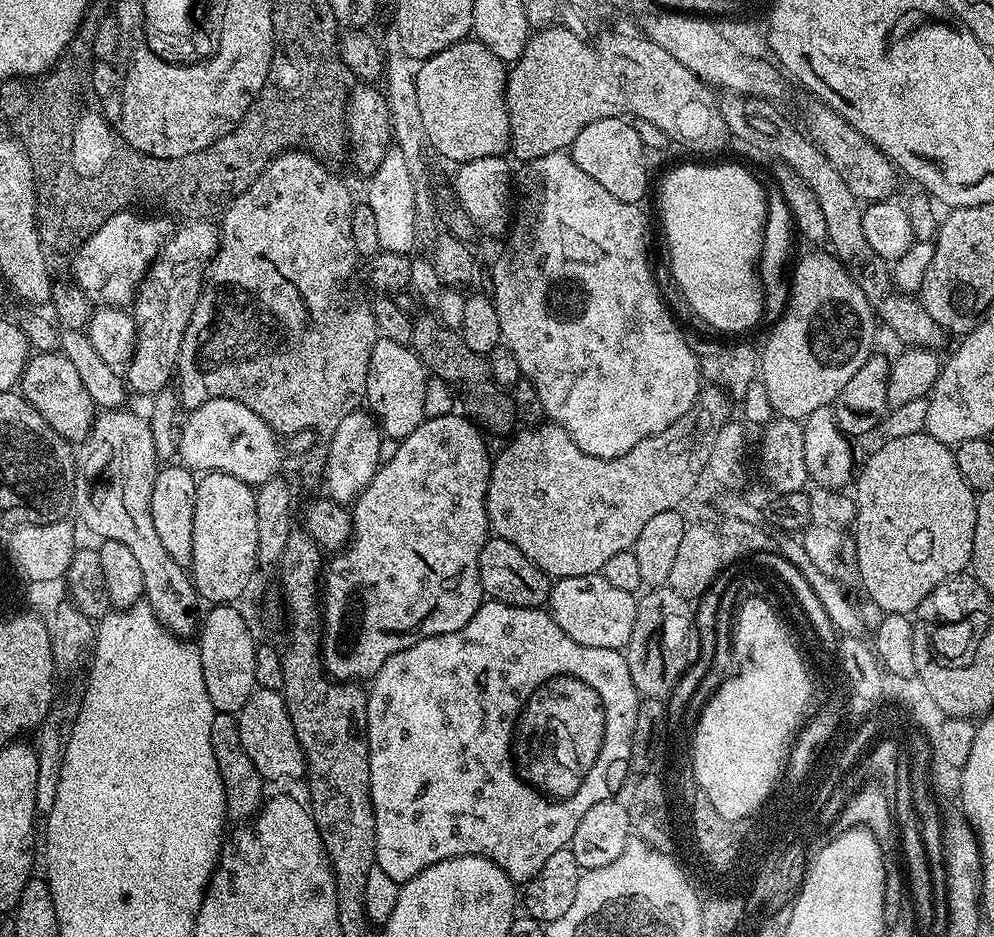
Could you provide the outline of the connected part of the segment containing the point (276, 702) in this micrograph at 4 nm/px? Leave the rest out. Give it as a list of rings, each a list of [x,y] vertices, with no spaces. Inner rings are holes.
[[[257,687],[236,716],[236,732],[240,736],[242,750],[246,750],[250,762],[254,762],[258,774],[265,781],[296,780],[305,775],[304,752],[294,734],[288,707],[280,692]]]

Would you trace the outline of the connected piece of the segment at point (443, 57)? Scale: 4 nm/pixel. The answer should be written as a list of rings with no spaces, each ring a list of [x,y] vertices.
[[[475,38],[446,46],[415,69],[418,109],[422,125],[438,157],[456,160],[457,165],[474,158],[504,156],[509,151],[510,118],[504,91],[509,69]]]

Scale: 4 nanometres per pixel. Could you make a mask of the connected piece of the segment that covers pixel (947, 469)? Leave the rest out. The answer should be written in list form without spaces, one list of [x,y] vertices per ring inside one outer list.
[[[922,431],[918,434],[906,434],[906,438],[885,439],[884,445],[869,458],[864,464],[864,469],[859,469],[855,477],[856,492],[854,499],[856,501],[856,518],[854,521],[854,543],[857,556],[857,570],[859,572],[859,583],[864,583],[864,596],[872,600],[881,607],[884,613],[893,612],[908,616],[915,613],[916,608],[924,601],[926,594],[934,590],[944,580],[949,580],[951,576],[959,576],[971,565],[972,547],[974,546],[974,518],[976,517],[976,498],[977,493],[962,478],[962,470],[958,470],[955,451],[949,445],[938,442],[938,438],[929,436],[927,432]]]

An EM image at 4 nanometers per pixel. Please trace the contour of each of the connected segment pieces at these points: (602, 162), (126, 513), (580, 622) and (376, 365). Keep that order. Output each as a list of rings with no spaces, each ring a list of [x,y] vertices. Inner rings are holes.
[[[611,116],[590,122],[582,134],[574,138],[570,155],[583,172],[594,178],[594,182],[599,182],[603,188],[610,190],[614,198],[622,198],[622,202],[640,204],[648,192],[648,164],[644,161],[646,149],[627,119]]]
[[[116,407],[112,411],[101,411],[95,422],[92,424],[90,434],[82,441],[78,448],[78,459],[76,462],[76,483],[74,485],[74,512],[75,515],[80,515],[80,520],[89,528],[90,531],[96,535],[96,538],[100,540],[113,540],[114,542],[122,542],[122,546],[127,546],[129,550],[134,554],[134,558],[138,561],[138,567],[142,570],[142,582],[144,583],[143,599],[152,607],[157,620],[164,625],[165,628],[169,628],[175,636],[181,638],[188,638],[197,631],[198,628],[198,616],[195,616],[192,611],[195,610],[196,604],[198,605],[198,593],[196,587],[192,585],[192,577],[189,569],[174,562],[174,558],[170,558],[170,554],[167,553],[162,542],[158,539],[158,530],[154,530],[154,518],[150,518],[150,490],[154,486],[154,478],[158,471],[158,457],[156,454],[156,447],[154,446],[154,440],[152,438],[152,427],[147,419],[144,420],[140,416],[135,416],[132,412],[126,412],[123,407]]]
[[[603,574],[595,576],[579,576],[578,578],[559,578],[552,585],[552,593],[548,596],[547,611],[551,612],[554,622],[574,638],[582,646],[595,648],[627,649],[630,634],[634,634],[634,618],[636,617],[637,597],[626,590],[617,590],[611,582],[606,582]]]
[[[377,339],[368,363],[368,394],[367,407],[376,417],[381,433],[388,436],[392,442],[409,436],[424,418],[422,405],[426,398],[426,390],[430,373],[424,364],[416,357],[415,352],[406,344],[393,340]]]

